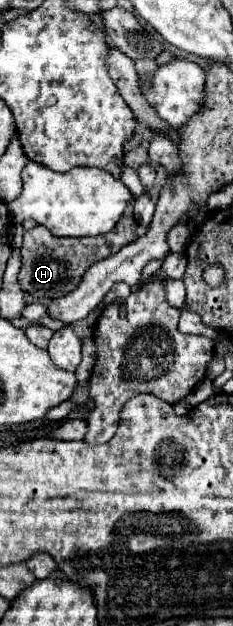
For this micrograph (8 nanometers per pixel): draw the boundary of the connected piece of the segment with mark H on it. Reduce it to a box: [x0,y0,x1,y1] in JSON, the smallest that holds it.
[19,216,137,300]

